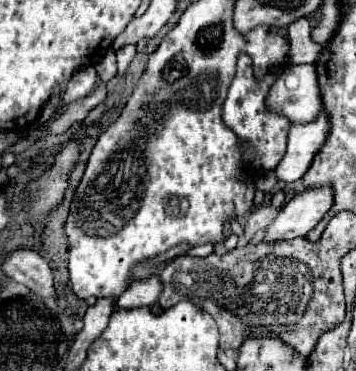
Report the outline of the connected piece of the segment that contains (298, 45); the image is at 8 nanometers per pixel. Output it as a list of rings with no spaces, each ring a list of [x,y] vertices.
[[[300,19],[288,27],[288,39],[290,39],[290,55],[288,55],[288,65],[298,65],[298,63],[316,63],[322,45],[312,39],[310,33],[310,21]]]

